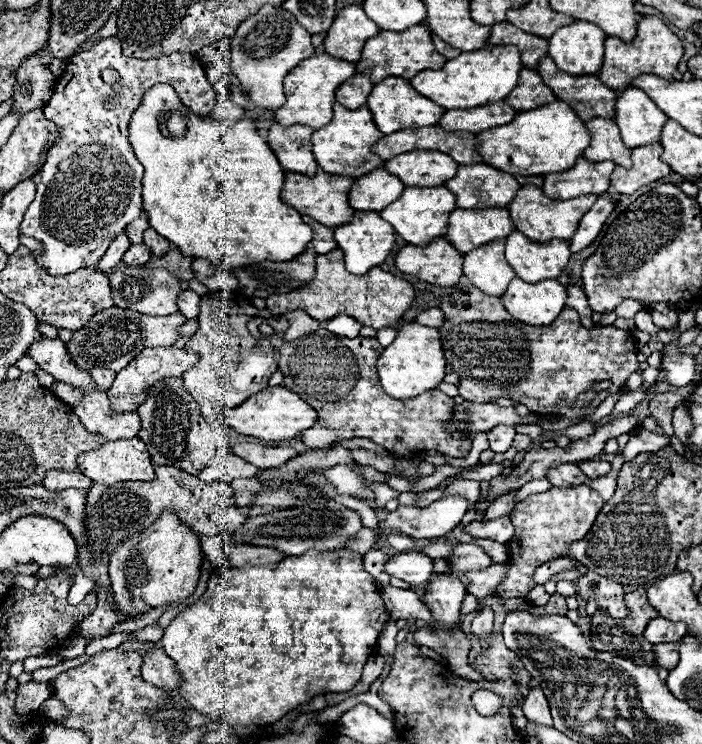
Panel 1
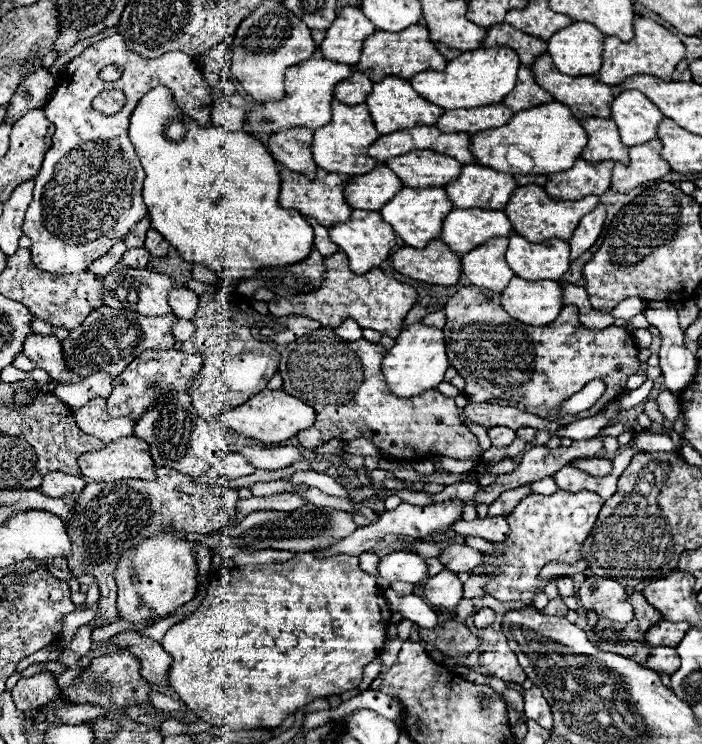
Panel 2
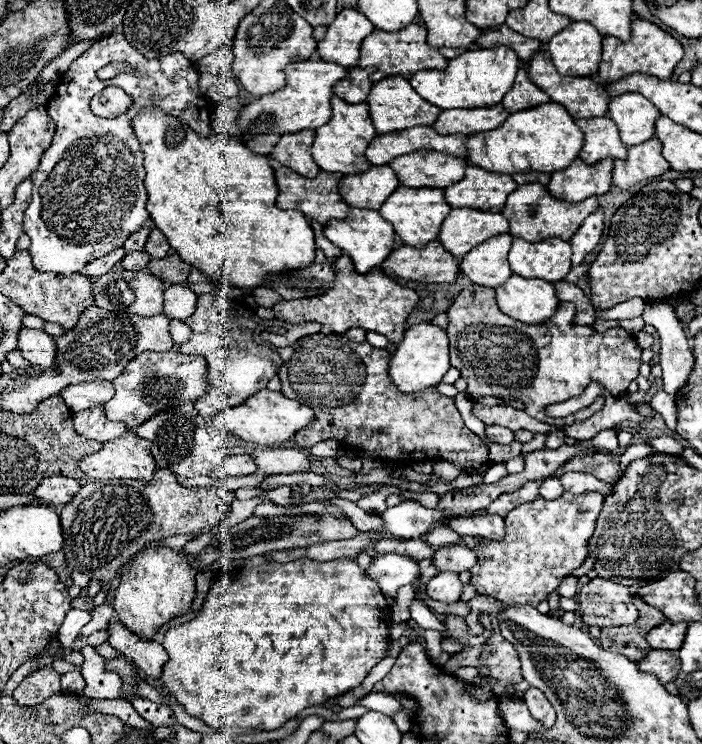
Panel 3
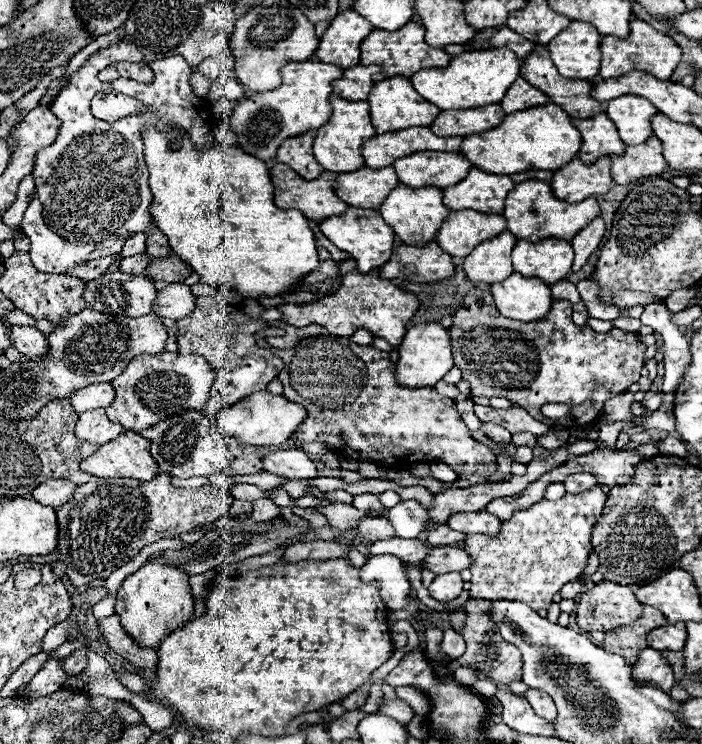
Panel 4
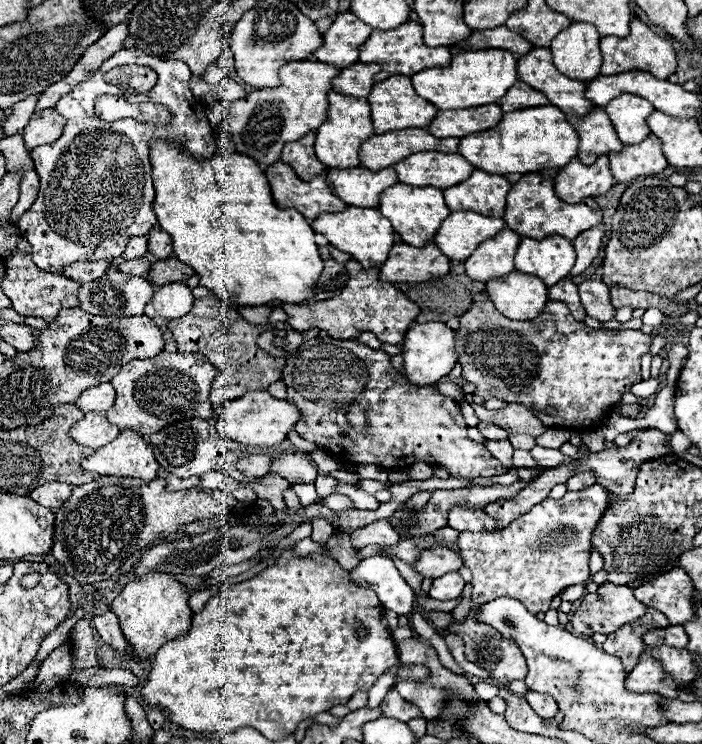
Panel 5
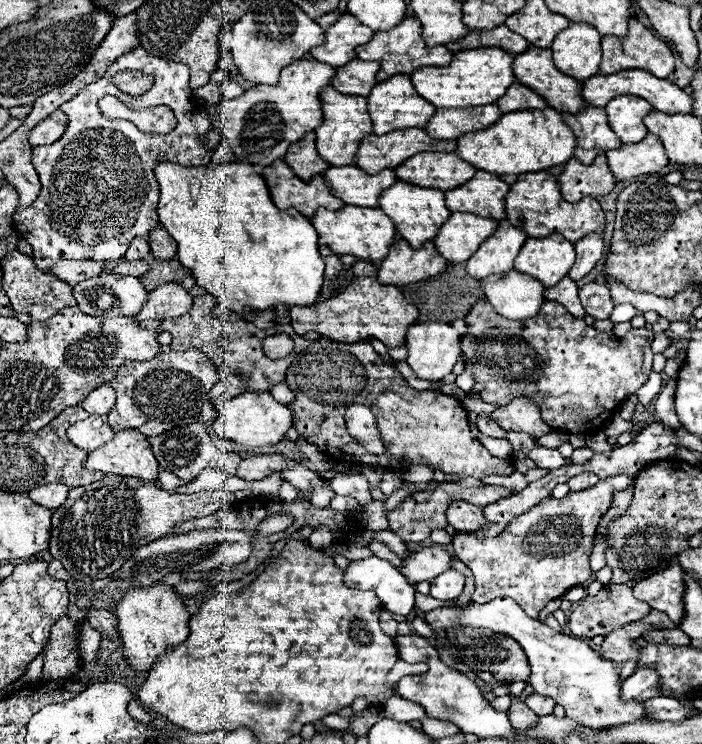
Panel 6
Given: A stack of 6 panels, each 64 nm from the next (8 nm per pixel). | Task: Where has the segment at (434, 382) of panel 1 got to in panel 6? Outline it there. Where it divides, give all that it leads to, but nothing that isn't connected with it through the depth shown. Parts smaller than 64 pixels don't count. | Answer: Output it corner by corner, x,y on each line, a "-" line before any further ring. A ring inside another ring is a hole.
424,322
424,324
412,324
408,328
408,336
406,336
406,348
408,348
408,364
410,368
416,372
418,378
422,380
442,380
444,376
448,376
452,372
452,368
456,366
456,362
460,360
462,352
460,352
460,334
444,322

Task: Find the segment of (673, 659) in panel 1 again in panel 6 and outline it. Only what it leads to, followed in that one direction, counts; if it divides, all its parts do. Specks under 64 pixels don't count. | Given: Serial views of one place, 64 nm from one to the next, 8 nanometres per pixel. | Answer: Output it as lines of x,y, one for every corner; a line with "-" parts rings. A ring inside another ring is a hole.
640,668
636,670
626,682
622,684
620,696
624,700
648,700
652,696
660,696
660,686
658,686
658,676
652,668

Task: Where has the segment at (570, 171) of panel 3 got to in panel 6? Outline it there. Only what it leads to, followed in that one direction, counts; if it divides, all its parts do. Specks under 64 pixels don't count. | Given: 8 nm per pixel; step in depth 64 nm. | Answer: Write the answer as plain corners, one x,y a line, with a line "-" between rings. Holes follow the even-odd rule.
596,156
596,160
584,168
576,158
572,158
564,172
558,176
560,192
568,202
580,202
586,196
606,196
612,192
616,178
612,176
606,156

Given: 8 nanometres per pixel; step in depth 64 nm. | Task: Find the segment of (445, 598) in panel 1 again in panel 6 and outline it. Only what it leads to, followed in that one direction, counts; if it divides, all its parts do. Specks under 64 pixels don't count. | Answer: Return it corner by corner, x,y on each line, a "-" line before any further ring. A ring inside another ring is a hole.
446,570
430,582
430,596
436,600
454,600
464,590
464,576
456,570

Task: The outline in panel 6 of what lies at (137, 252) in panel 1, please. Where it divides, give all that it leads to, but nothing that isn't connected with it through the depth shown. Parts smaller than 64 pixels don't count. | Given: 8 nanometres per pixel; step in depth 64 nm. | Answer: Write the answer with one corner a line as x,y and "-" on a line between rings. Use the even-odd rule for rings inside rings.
134,260
134,262
122,262
116,264
112,268
112,274
120,274
120,276
142,276
144,272
148,272
148,262
146,260

